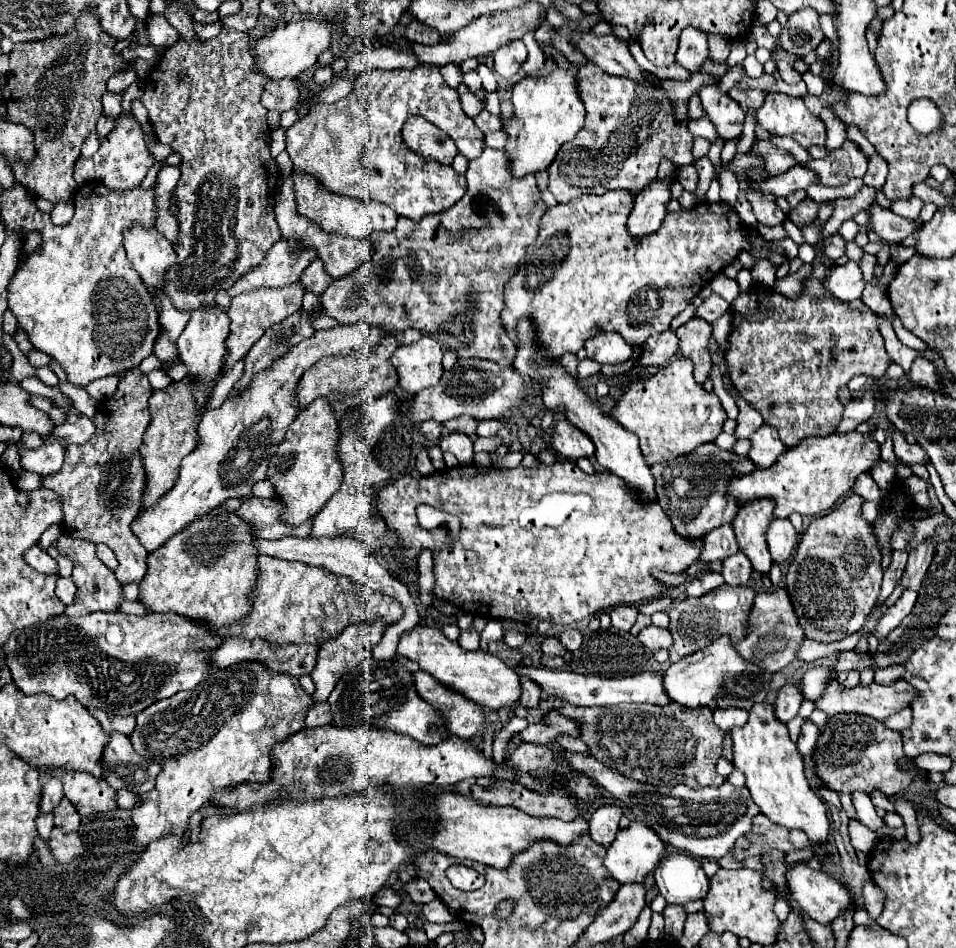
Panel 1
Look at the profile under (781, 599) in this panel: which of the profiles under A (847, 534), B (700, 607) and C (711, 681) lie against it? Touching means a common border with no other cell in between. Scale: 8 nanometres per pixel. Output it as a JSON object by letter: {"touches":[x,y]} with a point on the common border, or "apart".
{"A":{"touches":[795,611]},"B":{"touches":[748,619]},"C":{"touches":[752,660]}}

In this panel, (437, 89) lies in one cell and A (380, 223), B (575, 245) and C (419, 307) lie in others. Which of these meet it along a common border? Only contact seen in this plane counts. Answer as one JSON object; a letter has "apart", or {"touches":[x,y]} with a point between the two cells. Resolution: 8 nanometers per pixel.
{"A":{"touches":[385,203]},"B":"apart","C":{"touches":[457,200]}}

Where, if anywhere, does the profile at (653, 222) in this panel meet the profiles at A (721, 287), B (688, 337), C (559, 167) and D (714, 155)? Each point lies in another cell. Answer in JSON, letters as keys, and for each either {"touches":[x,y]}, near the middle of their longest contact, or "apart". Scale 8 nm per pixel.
{"A":"apart","B":"apart","C":{"touches":[646,185]},"D":"apart"}

